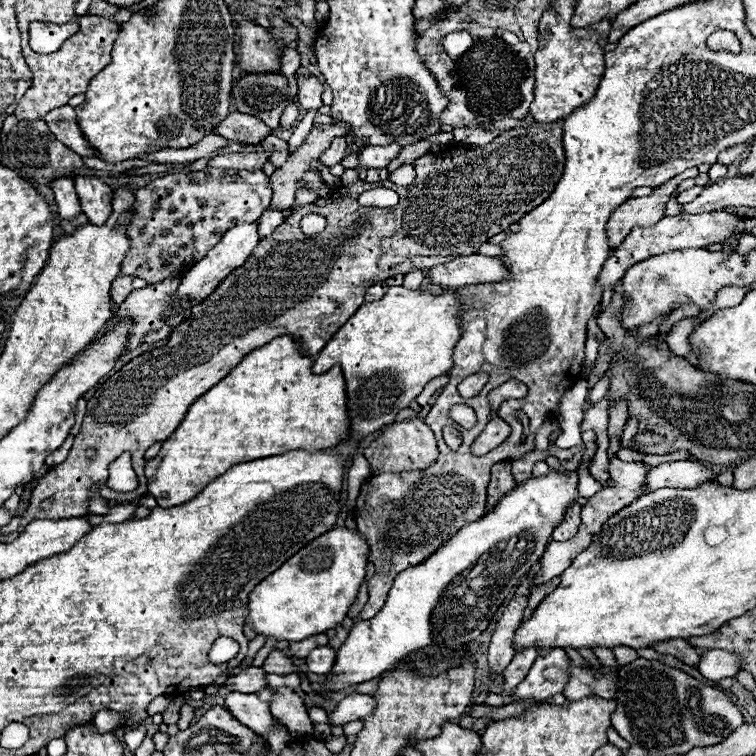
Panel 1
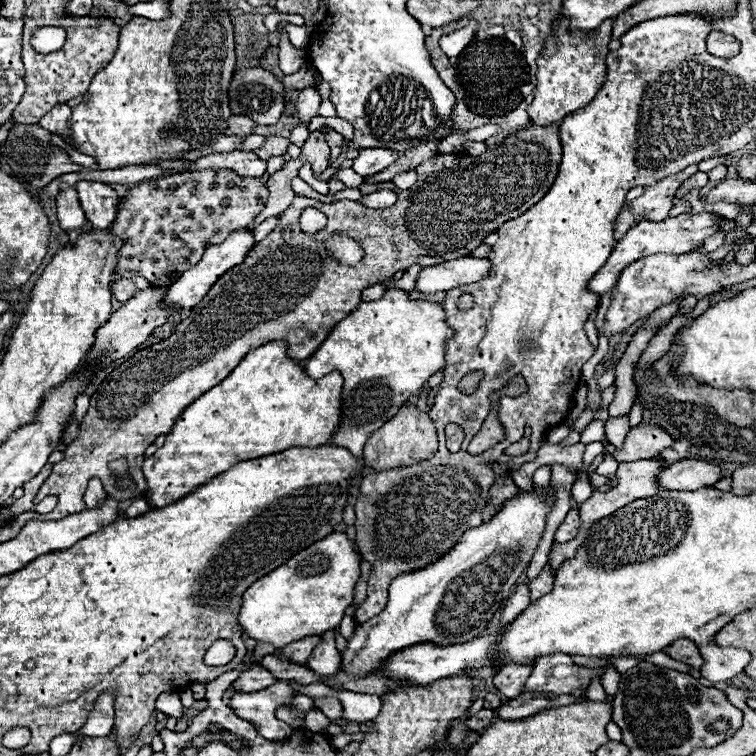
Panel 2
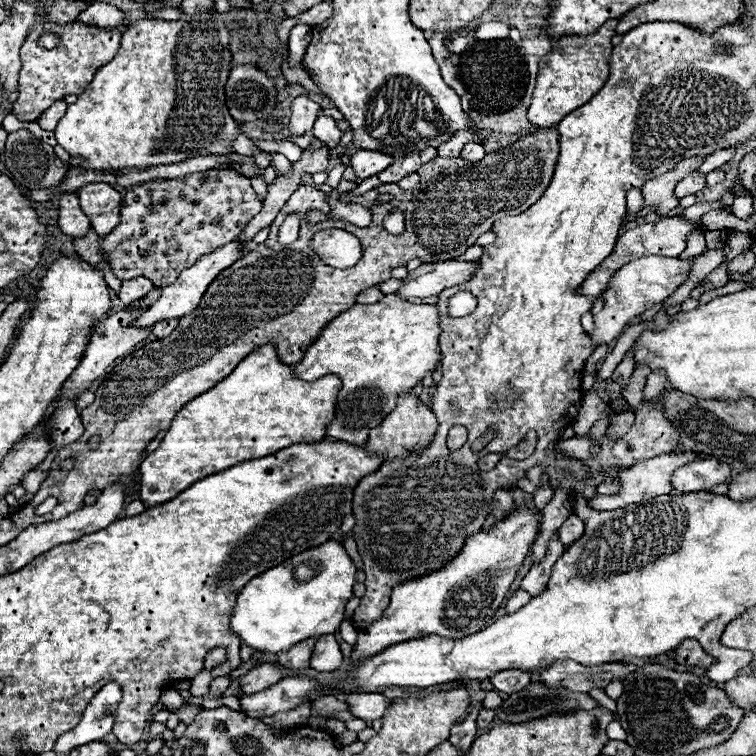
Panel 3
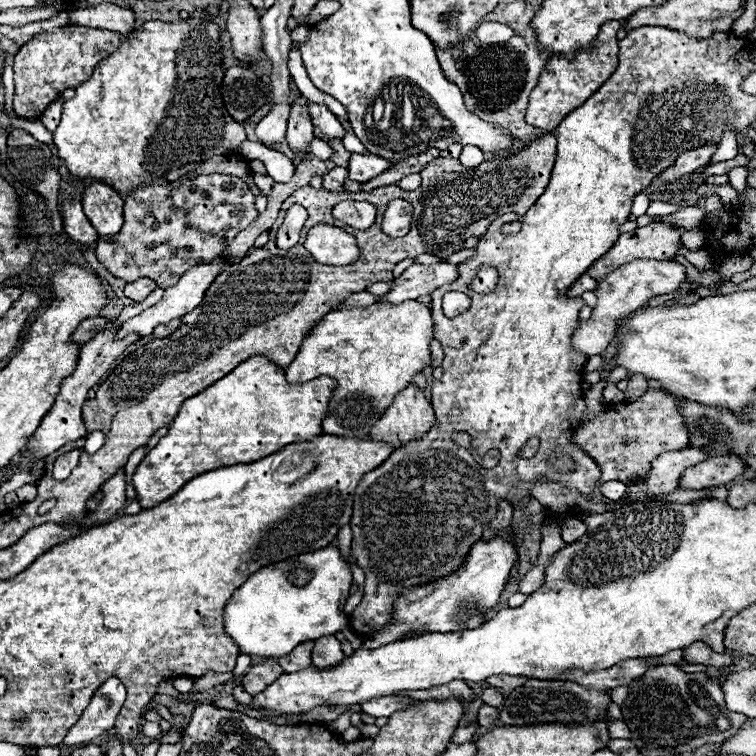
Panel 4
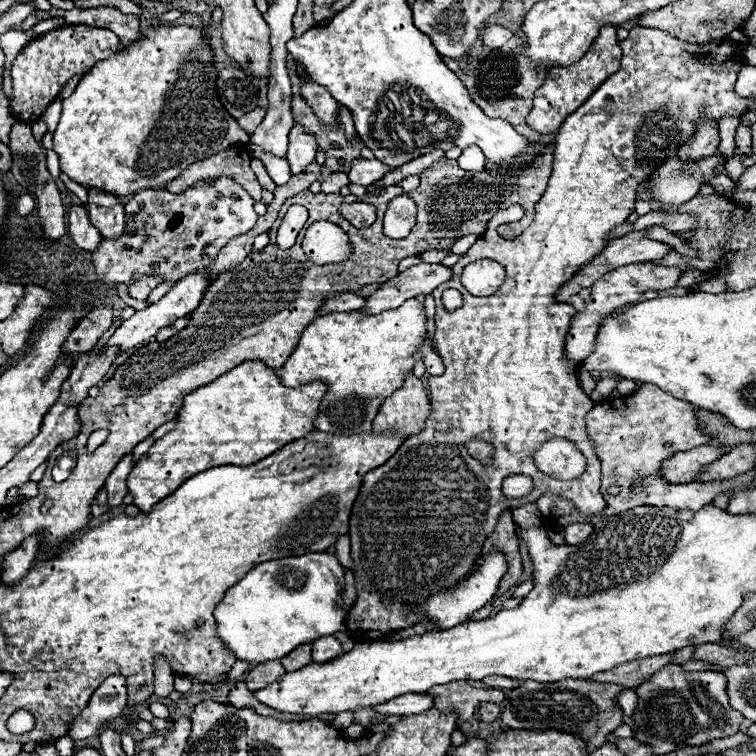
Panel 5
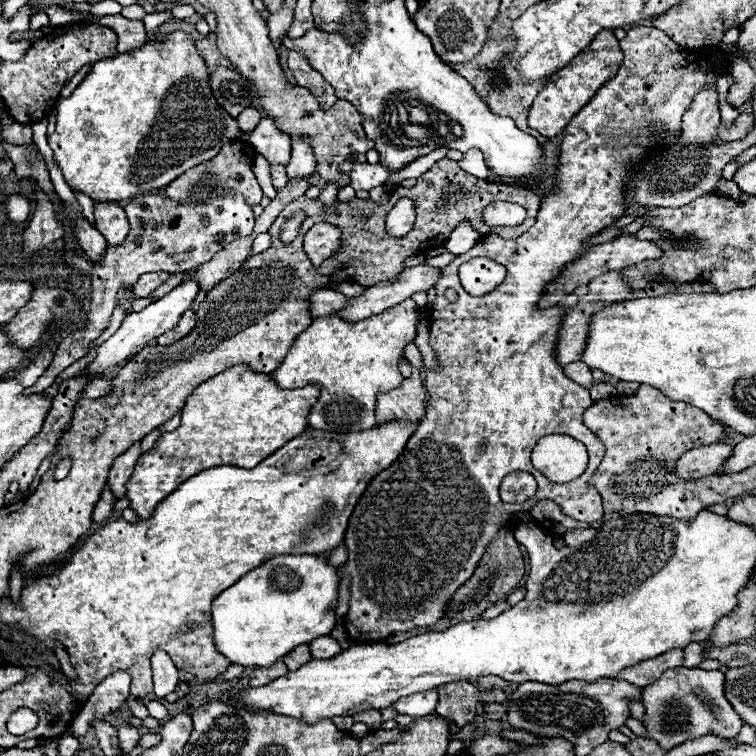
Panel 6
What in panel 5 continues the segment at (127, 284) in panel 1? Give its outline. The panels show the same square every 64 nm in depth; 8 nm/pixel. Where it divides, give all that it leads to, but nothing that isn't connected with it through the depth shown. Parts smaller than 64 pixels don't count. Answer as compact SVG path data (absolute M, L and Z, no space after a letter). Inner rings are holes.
M142 276L136 284L130 284L128 286L128 294L136 300L146 300L148 294L160 284L160 276Z

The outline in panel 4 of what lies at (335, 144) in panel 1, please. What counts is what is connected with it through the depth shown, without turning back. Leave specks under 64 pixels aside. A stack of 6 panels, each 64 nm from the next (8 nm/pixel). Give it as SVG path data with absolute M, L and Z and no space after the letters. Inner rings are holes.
M310 102L310 114L314 118L314 134L316 134L316 138L334 140L334 138L344 136L342 124L336 120L336 116L326 106Z

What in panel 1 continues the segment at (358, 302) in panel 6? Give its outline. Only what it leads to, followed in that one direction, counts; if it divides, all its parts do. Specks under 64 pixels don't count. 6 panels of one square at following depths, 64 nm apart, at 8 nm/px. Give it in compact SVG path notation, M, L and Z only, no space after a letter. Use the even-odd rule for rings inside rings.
M458 256L448 264L440 264L430 270L430 278L434 286L472 286L472 284L486 284L486 282L500 282L510 276L508 266L500 256Z

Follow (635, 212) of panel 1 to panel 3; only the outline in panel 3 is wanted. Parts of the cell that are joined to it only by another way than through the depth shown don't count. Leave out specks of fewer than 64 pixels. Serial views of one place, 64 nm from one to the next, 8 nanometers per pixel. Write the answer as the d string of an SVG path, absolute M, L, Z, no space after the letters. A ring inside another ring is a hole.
M704 156L700 158L692 158L692 160L684 160L676 166L676 170L666 172L664 176L658 176L654 180L648 180L648 184L642 186L642 196L644 196L644 204L642 208L654 206L658 216L666 216L670 210L674 210L678 206L678 198L674 196L674 188L676 184L698 170L698 166L704 162Z

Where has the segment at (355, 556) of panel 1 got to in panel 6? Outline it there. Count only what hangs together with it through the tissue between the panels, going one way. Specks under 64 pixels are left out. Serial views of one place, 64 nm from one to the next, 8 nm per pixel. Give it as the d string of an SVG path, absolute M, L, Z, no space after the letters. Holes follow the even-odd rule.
M276 556L266 564L260 564L212 602L216 648L228 656L232 664L268 668L268 664L274 664L292 652L292 648L330 634L334 626L340 624L334 608L338 600L338 580L338 568L332 566L326 556Z

